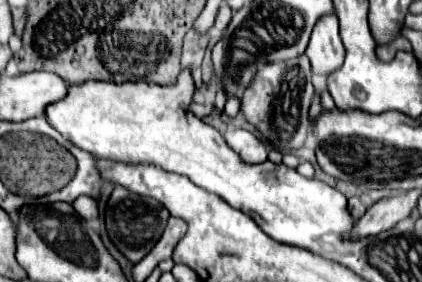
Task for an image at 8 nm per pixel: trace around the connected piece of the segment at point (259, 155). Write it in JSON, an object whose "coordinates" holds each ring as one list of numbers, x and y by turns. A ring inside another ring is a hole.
{"coordinates":[[234,129,234,131,226,131,224,133,226,143,230,145,230,149,234,153,238,153,238,157,248,163,248,165,256,165,256,163,264,163,268,153,266,147,256,139,254,133,246,131,246,129]]}

